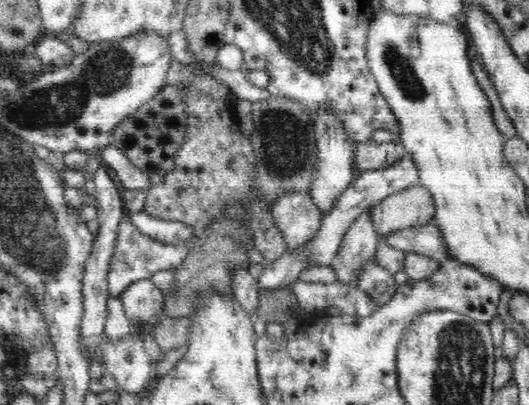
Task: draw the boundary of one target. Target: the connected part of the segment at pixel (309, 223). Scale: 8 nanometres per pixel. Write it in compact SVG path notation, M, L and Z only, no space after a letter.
M290 189L278 196L270 207L277 227L285 237L288 251L304 249L318 233L324 213L321 213L309 192Z

